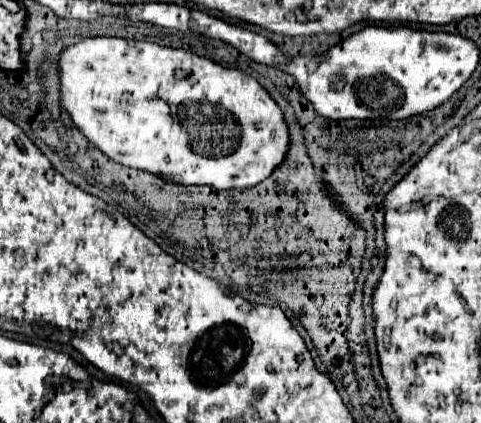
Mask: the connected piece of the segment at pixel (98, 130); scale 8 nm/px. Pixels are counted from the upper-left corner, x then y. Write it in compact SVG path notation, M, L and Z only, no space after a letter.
M86 38L70 48L66 48L60 56L60 84L62 84L62 104L66 112L72 116L74 124L78 130L94 142L108 158L114 162L128 166L128 168L138 168L146 170L152 174L162 174L166 178L176 178L178 184L206 184L214 186L218 190L230 190L230 188L252 188L266 180L286 158L288 148L290 148L290 132L284 120L284 112L278 108L278 104L270 98L270 94L260 86L260 82L240 70L234 68L224 68L208 58L196 56L186 50L174 50L174 48L164 48L152 42L136 42L136 40L124 40L124 38Z

